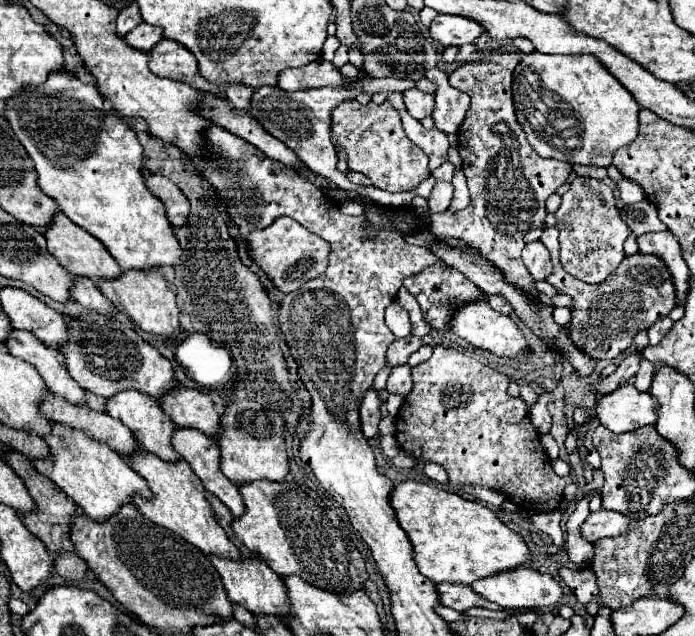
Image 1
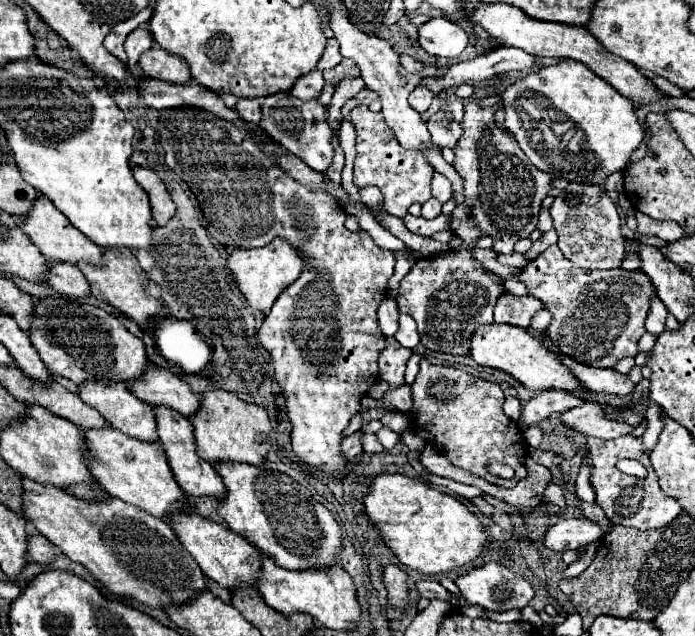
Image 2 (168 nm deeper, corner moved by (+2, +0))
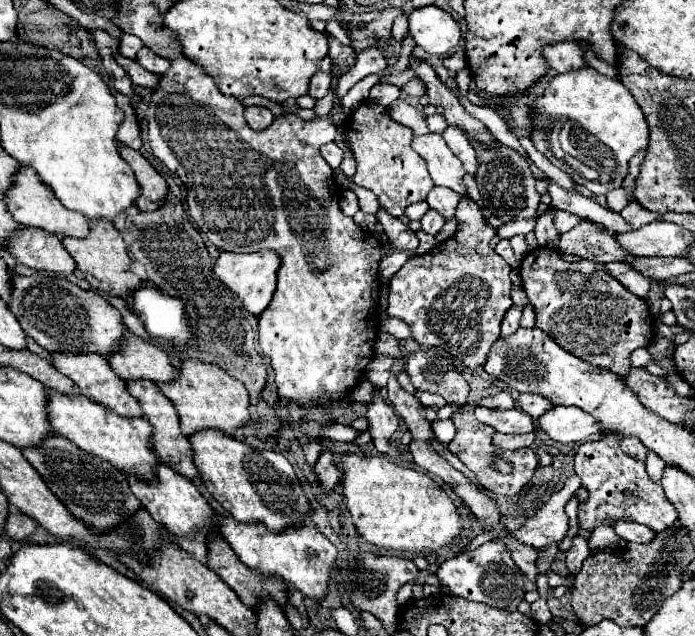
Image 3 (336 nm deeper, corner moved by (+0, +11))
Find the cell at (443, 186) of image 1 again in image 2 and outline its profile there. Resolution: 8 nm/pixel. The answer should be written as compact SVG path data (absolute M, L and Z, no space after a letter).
M429 199L423 207L421 207L421 217L423 219L435 219L441 215L441 203L435 203L435 199Z

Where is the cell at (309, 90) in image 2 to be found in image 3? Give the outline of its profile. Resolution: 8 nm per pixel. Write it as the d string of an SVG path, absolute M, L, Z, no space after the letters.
M323 70L315 72L315 76L313 76L311 82L309 82L309 96L313 96L313 98L323 98L323 96L327 94L329 86L331 86L331 80L333 80L331 72L323 72Z

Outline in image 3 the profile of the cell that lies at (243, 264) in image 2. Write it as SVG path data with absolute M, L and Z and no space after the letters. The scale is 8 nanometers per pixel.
M273 250L249 252L249 254L221 252L221 256L215 262L215 274L219 276L219 280L223 280L227 284L227 288L237 292L237 296L243 300L243 306L251 314L261 314L273 298L273 292L275 292L275 286L277 286L279 266L281 266L281 258Z

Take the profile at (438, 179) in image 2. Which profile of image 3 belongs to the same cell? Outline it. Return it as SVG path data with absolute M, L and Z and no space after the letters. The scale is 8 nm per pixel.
M434 186L433 190L429 192L429 196L427 196L427 202L429 202L431 208L439 210L447 220L447 218L455 216L459 194L451 192L451 188L445 188L445 186Z

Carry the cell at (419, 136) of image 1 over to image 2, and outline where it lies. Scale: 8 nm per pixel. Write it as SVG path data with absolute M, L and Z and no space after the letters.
M427 149L425 157L437 173L445 175L451 181L451 193L457 203L457 207L453 209L451 231L457 233L463 245L459 249L447 251L449 259L427 259L427 257L419 259L411 267L411 271L401 279L397 293L397 307L399 313L411 315L415 319L425 349L437 353L467 355L473 331L477 331L477 327L481 325L493 323L493 307L497 299L503 295L503 285L501 285L503 277L495 275L493 271L485 269L477 259L473 259L473 249L477 247L475 243L485 233L469 217L469 207L465 205L461 177L449 163L445 163L441 151Z

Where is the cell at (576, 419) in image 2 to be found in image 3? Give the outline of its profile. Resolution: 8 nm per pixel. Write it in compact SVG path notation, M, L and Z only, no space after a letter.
M553 406L537 418L537 424L555 442L581 442L601 432L601 424L591 414L575 406Z

